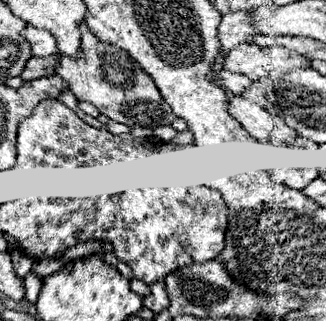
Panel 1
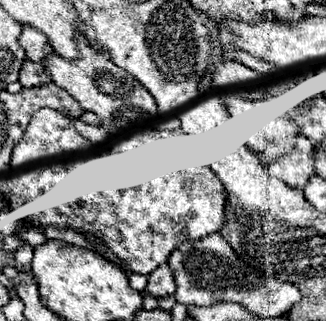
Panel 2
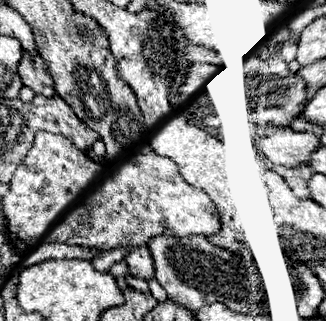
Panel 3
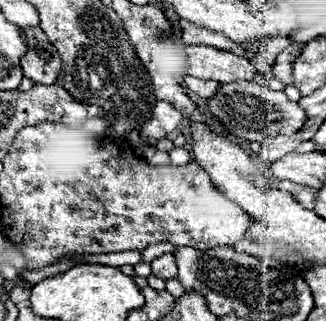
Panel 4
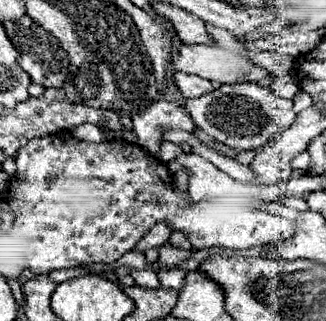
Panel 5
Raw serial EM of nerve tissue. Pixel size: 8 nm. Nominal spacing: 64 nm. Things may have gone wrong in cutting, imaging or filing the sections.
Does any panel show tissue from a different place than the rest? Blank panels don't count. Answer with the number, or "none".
none

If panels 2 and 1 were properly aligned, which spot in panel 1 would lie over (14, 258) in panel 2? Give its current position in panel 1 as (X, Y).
(20, 302)

